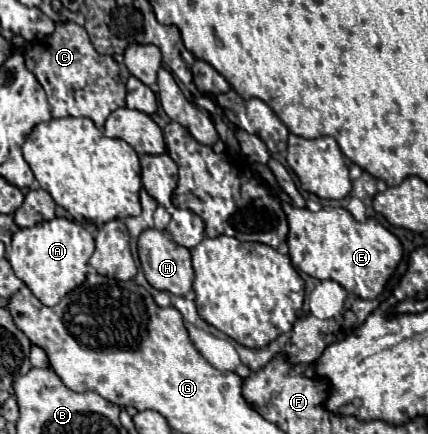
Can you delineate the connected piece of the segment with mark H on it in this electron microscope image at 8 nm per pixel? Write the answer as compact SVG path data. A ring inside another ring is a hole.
M156 228L144 230L144 234L138 240L138 256L140 256L140 264L142 264L146 280L156 290L166 290L166 292L170 292L174 296L186 296L192 290L194 270L192 270L190 250L176 244L168 232L156 230Z

